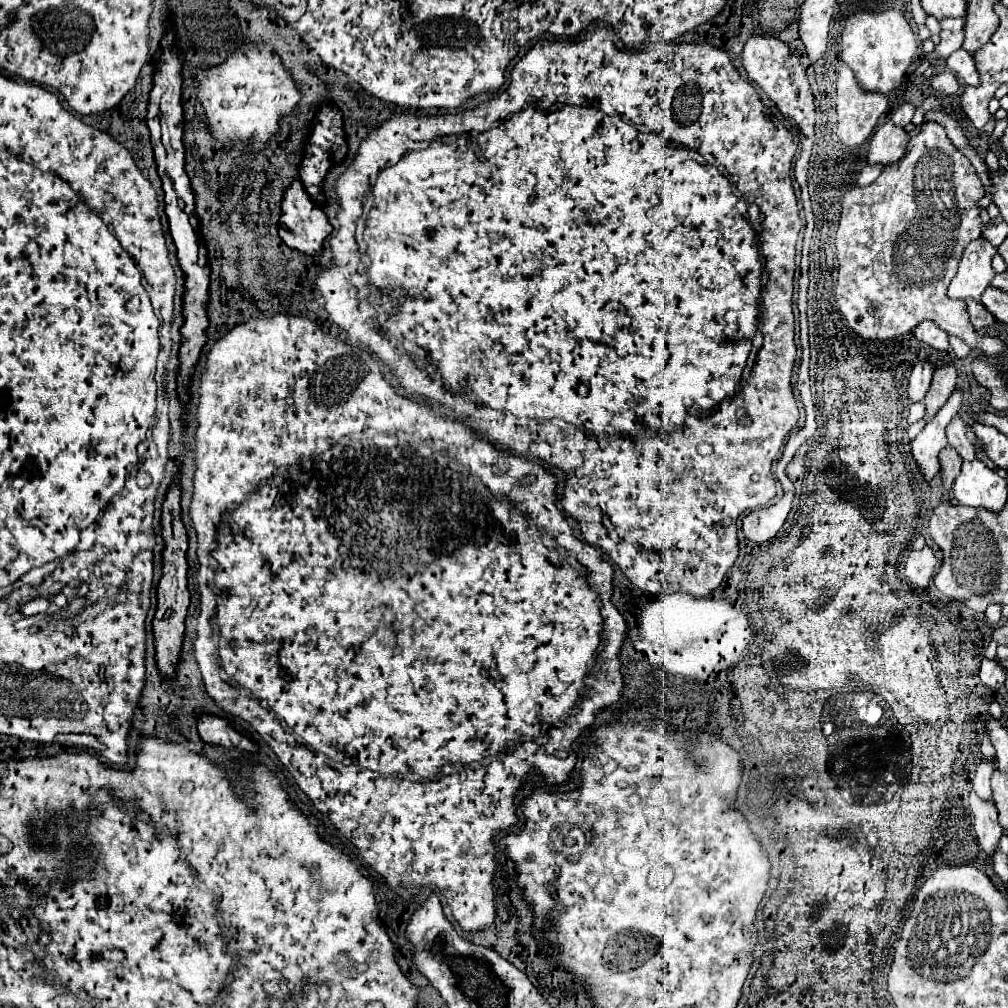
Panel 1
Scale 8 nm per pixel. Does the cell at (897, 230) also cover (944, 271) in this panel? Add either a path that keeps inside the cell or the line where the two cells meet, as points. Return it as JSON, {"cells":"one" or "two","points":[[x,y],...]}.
{"cells":"one","points":[[913,228]]}

